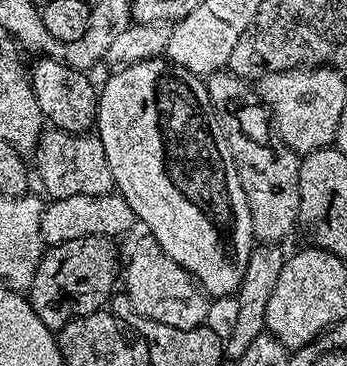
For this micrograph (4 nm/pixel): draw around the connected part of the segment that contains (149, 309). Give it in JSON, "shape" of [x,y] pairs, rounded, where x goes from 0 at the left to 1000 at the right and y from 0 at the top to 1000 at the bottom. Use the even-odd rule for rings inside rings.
{"shape":[[[409,639],[372,689],[372,713],[354,721],[354,795],[378,814],[378,836],[470,891],[504,891],[516,902],[550,902],[588,888],[602,844],[605,811],[573,784],[565,765],[545,751],[447,650]]]}

